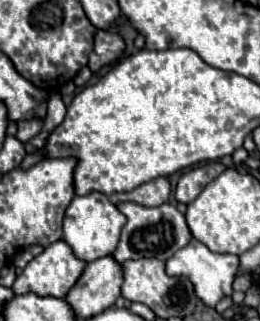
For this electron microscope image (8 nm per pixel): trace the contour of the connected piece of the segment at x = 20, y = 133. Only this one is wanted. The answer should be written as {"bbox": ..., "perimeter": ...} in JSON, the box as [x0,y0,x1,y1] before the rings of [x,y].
{"bbox":[16,119,42,143],"perimeter":[[[40,119],[20,121],[20,123],[18,123],[18,129],[16,129],[16,139],[22,141],[22,143],[26,143],[26,141],[30,141],[32,137],[36,137],[40,129],[42,129],[42,121],[40,121]]]}

